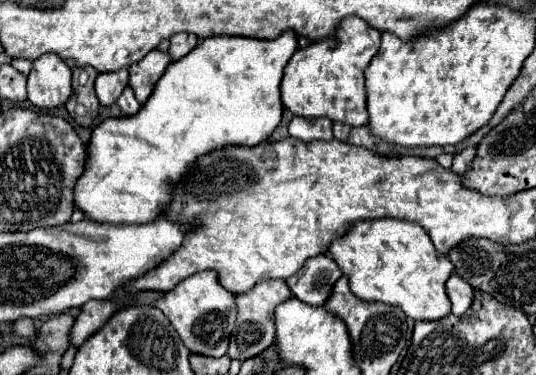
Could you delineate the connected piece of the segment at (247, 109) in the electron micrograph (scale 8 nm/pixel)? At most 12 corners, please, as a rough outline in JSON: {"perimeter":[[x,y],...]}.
{"perimeter":[[212,36],[94,128],[76,206],[160,218],[198,156],[282,118],[296,48]]}

